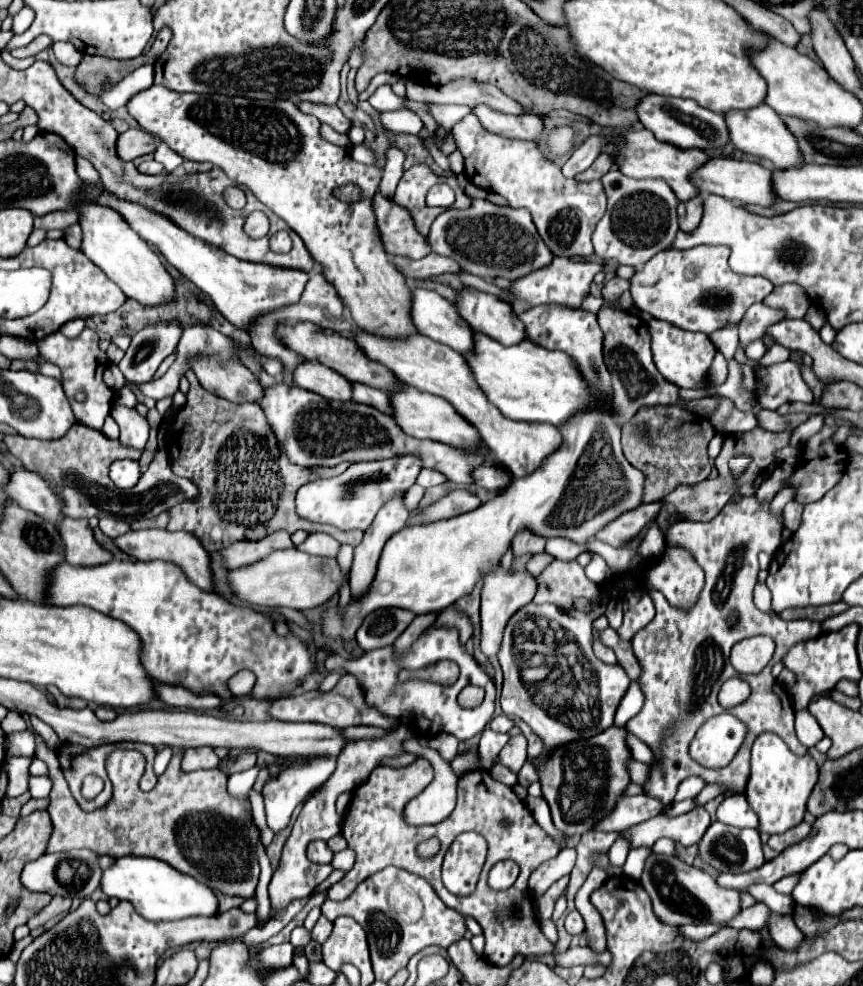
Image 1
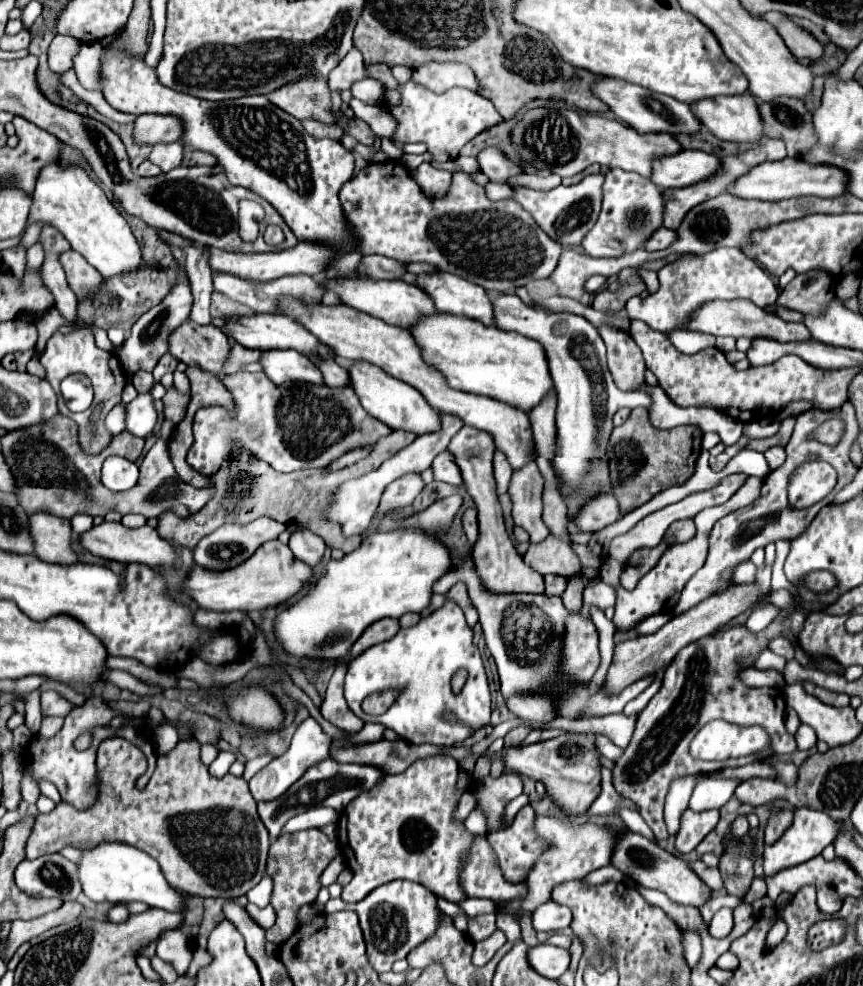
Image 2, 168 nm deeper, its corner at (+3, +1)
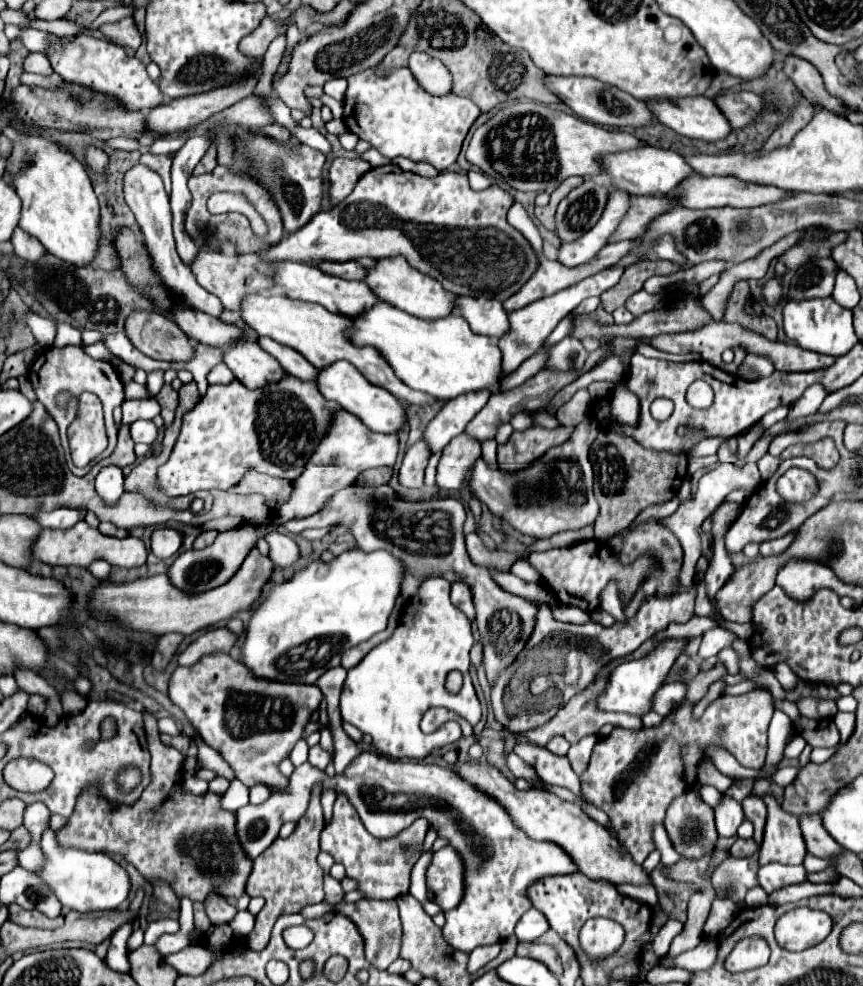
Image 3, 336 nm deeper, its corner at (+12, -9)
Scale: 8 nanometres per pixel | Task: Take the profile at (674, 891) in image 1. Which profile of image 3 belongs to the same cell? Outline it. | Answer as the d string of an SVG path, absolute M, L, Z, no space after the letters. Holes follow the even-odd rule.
M456 762L452 770L466 780L476 790L484 792L492 800L496 800L512 818L514 826L520 828L526 836L532 840L548 840L556 846L560 846L572 862L580 868L582 874L586 874L592 880L608 880L614 884L646 884L650 882L648 874L642 870L642 866L634 864L632 858L624 852L624 848L618 846L618 840L596 820L592 820L584 810L572 802L566 802L558 798L552 792L530 788L526 792L516 790L516 786L494 766L488 762Z

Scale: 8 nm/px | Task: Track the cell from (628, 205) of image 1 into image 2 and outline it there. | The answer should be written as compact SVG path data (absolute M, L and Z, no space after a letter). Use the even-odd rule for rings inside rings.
M609 170L605 174L603 184L603 210L599 214L597 224L583 238L583 250L589 256L623 256L639 250L655 230L663 226L665 200L659 186L655 186L649 178L643 178L637 172L625 170Z

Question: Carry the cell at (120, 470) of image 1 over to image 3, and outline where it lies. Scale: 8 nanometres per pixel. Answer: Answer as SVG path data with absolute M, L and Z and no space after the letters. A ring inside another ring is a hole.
M104 466L96 476L96 492L104 502L114 504L124 494L124 474L118 466Z

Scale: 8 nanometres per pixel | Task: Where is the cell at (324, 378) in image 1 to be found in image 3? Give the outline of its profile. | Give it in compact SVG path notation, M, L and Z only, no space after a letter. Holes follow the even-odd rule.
M236 340L230 346L226 346L222 362L248 388L262 388L264 384L268 384L272 380L278 380L280 376L286 374L284 370L280 370L280 364L276 364L276 360L272 360L272 356L268 356L268 352L264 352L256 342L250 342L250 340Z

